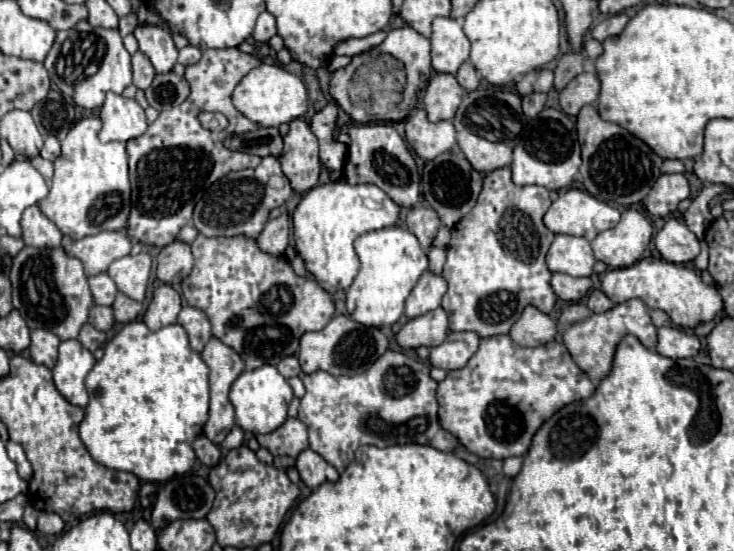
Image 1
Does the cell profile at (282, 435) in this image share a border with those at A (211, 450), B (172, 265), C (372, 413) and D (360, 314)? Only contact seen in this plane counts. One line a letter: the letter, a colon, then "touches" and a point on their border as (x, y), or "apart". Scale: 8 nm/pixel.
A: apart
B: apart
C: touches (306, 429)
D: apart

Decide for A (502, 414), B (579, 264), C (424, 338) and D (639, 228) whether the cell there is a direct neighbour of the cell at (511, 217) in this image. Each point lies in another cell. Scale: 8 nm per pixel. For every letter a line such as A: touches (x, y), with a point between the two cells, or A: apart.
A: touches (494, 335)
B: touches (545, 256)
C: touches (450, 316)
D: apart

